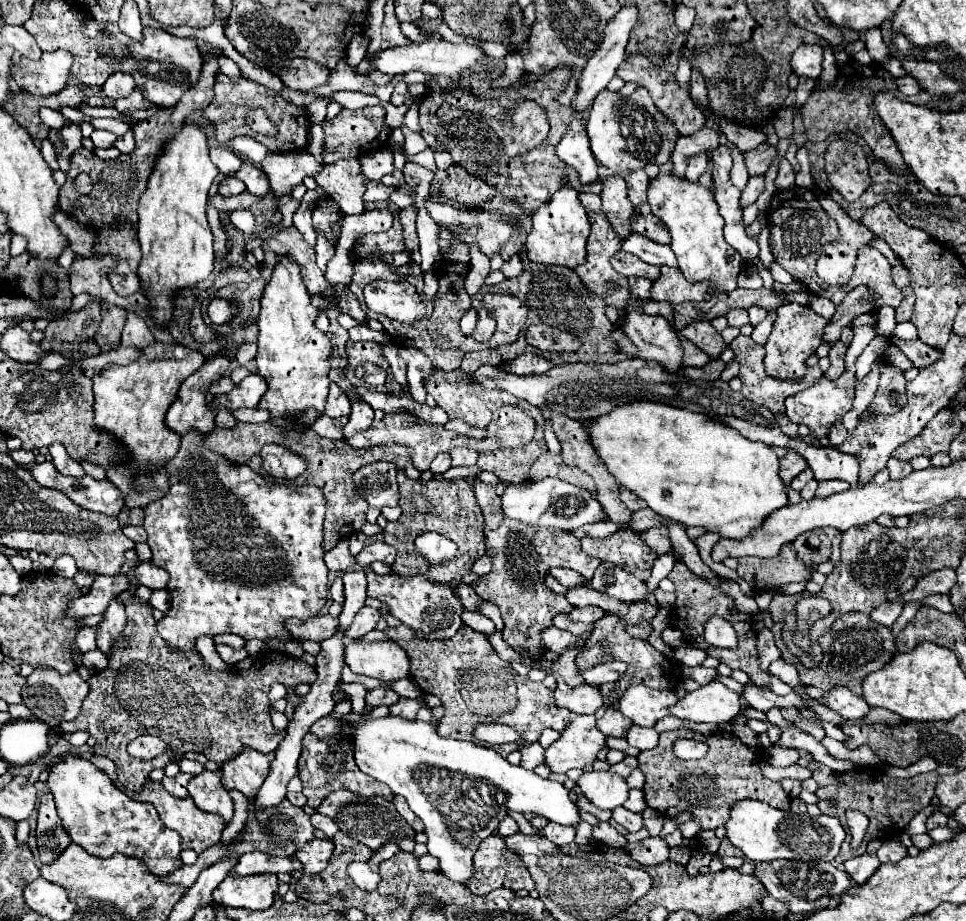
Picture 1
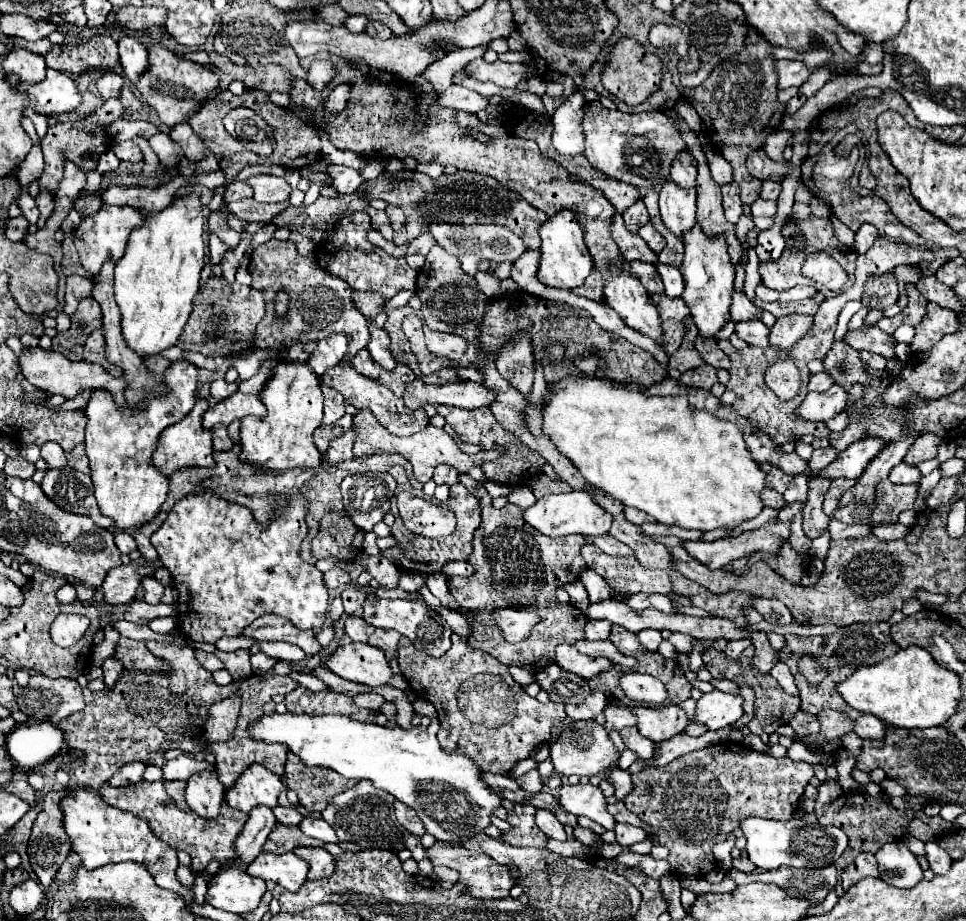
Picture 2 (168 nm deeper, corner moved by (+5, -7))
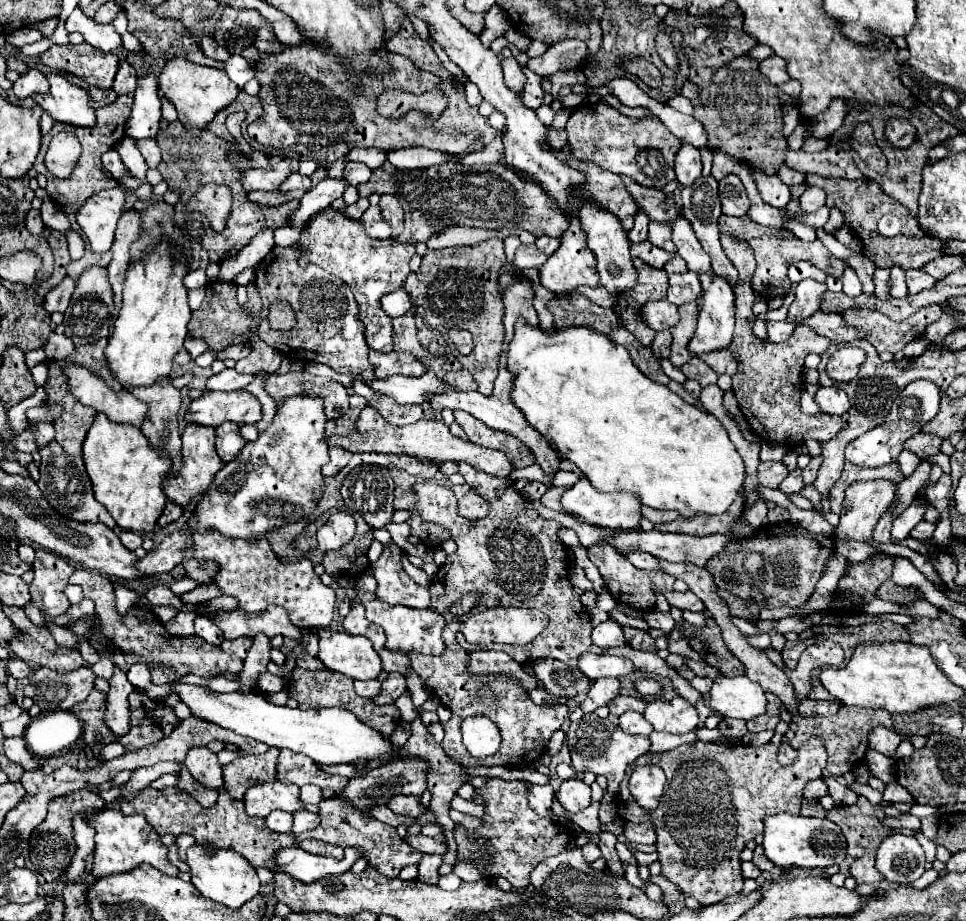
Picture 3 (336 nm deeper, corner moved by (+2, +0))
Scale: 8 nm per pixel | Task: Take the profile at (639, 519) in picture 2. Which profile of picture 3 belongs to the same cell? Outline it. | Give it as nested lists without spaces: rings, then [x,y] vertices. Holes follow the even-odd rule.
[[[643,506],[643,516],[647,520],[651,520],[653,524],[659,524],[659,522],[673,522],[679,514],[677,512],[665,512],[665,510],[653,510],[649,506]]]

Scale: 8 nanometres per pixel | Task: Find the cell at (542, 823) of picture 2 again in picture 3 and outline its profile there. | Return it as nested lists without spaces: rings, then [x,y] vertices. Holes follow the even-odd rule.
[[[529,784],[529,796],[527,796],[527,800],[529,800],[529,806],[531,806],[537,814],[549,816],[547,810],[551,808],[553,798],[555,798],[555,792],[553,792],[553,788],[551,788],[549,784],[547,784],[547,786]]]

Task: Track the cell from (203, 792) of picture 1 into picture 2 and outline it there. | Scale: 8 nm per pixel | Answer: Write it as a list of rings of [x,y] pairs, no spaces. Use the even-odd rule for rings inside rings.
[[[202,771],[190,777],[186,787],[186,803],[196,815],[204,819],[216,819],[222,801],[224,785],[218,781],[214,771]]]

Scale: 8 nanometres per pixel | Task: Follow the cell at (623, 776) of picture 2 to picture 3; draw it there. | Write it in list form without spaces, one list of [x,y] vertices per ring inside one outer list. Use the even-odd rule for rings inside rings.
[[[585,714],[581,720],[571,722],[567,730],[567,742],[573,758],[573,768],[577,772],[593,772],[593,774],[603,774],[609,784],[609,794],[617,794],[619,782],[625,776],[627,766],[649,752],[651,740],[647,736],[631,736],[625,734],[619,726],[611,724],[607,718],[599,718],[595,714]]]

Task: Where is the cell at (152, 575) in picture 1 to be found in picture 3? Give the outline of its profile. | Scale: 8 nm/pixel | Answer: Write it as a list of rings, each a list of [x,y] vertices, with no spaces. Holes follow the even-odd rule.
[[[157,584],[157,586],[149,588],[145,598],[149,600],[151,606],[171,606],[171,608],[177,608],[177,610],[183,608],[181,598],[177,594],[173,594],[171,588],[165,586],[165,584]]]

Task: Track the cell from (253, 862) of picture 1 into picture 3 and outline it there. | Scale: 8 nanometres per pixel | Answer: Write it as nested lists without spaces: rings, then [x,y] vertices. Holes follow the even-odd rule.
[[[293,846],[277,852],[277,870],[287,872],[289,876],[301,882],[315,882],[331,874],[349,872],[355,860],[359,858],[361,852],[357,852],[357,848],[347,848],[343,860],[335,860],[331,856],[315,856],[311,852],[301,850],[299,846]]]

